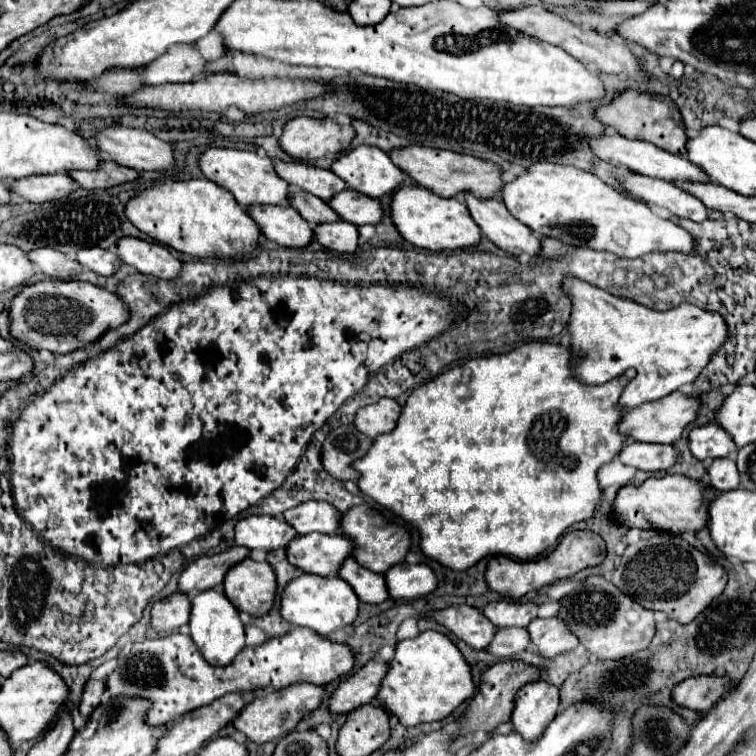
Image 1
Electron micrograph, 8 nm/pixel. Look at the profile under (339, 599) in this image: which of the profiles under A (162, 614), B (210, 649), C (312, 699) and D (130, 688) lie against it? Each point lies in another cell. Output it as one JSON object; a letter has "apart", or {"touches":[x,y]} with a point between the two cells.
{"A":"apart","B":"apart","C":"apart","D":{"touches":[314,631]}}

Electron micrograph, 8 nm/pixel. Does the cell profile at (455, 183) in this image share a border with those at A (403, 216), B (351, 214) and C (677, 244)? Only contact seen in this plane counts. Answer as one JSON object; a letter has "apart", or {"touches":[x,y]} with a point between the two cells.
{"A":{"touches":[436,193]},"B":"apart","C":{"touches":[501,190]}}

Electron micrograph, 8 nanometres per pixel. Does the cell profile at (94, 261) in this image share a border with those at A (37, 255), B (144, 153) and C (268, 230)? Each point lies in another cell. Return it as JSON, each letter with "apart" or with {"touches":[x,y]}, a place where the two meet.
{"A":{"touches":[79,262]},"B":"apart","C":"apart"}

